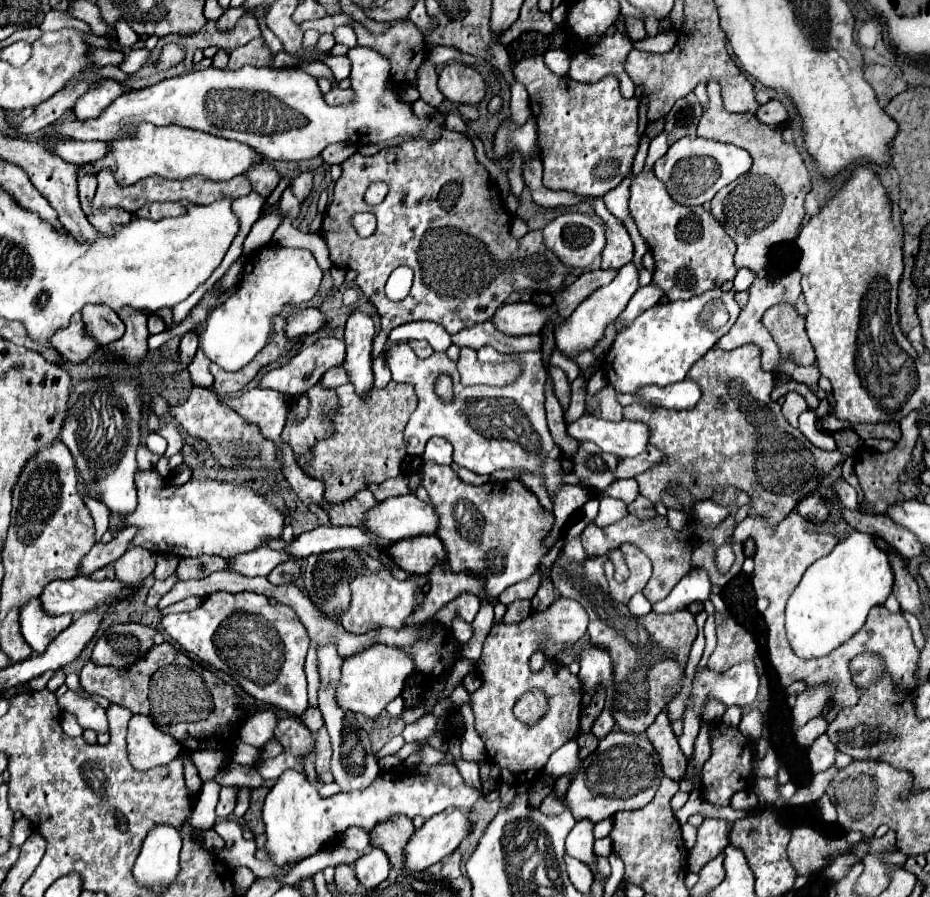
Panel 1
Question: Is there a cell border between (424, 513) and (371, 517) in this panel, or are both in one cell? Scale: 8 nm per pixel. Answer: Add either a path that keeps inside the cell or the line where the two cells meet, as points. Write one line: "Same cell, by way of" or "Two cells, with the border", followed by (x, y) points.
Same cell, by way of (397, 512)

